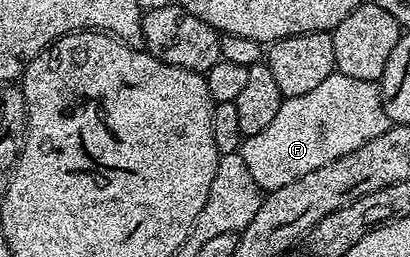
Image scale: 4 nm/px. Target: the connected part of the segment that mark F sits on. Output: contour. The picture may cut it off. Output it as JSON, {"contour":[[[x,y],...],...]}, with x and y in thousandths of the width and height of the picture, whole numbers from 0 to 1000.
{"contour":[[[820,272],[771,350],[695,377],[663,479],[634,521],[593,541],[585,595],[615,700],[663,751],[820,615],[839,615],[839,599],[878,584],[888,553],[927,537],[954,490],[946,444],[937,444],[924,331],[907,311],[849,304]]]}

